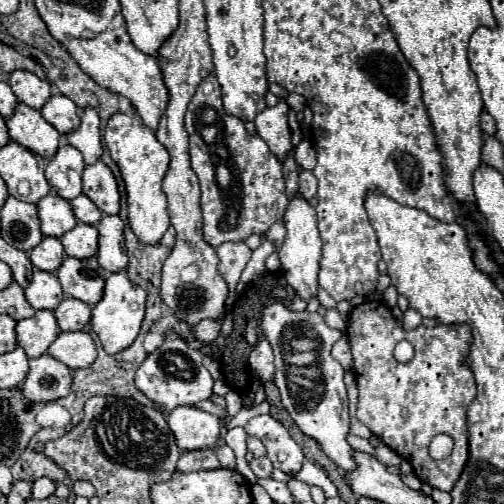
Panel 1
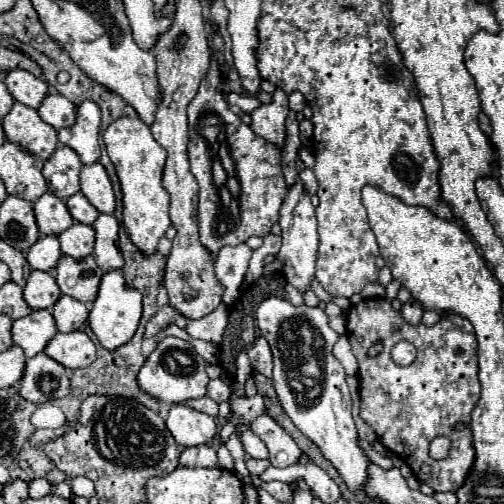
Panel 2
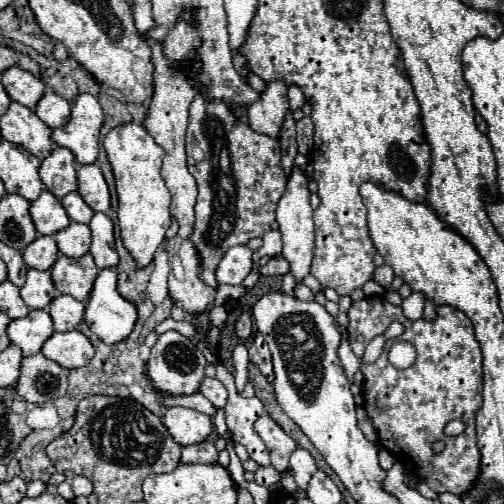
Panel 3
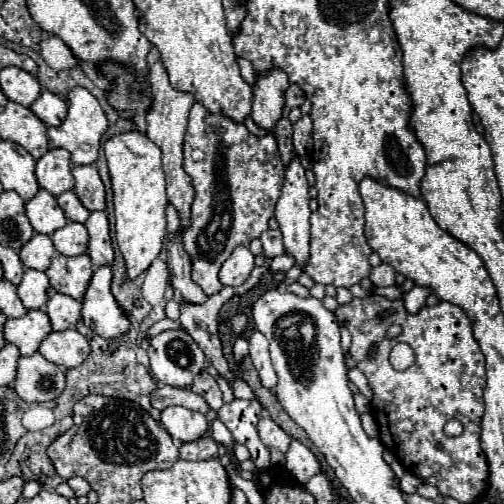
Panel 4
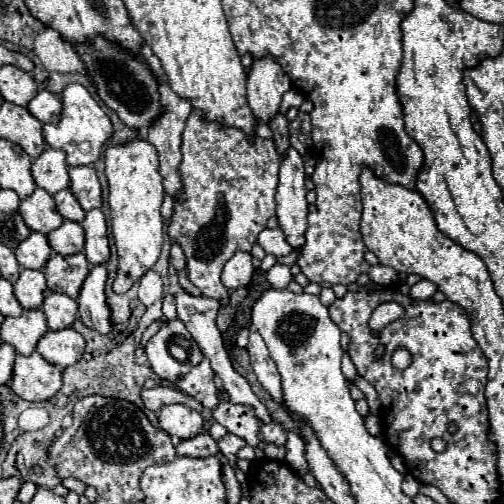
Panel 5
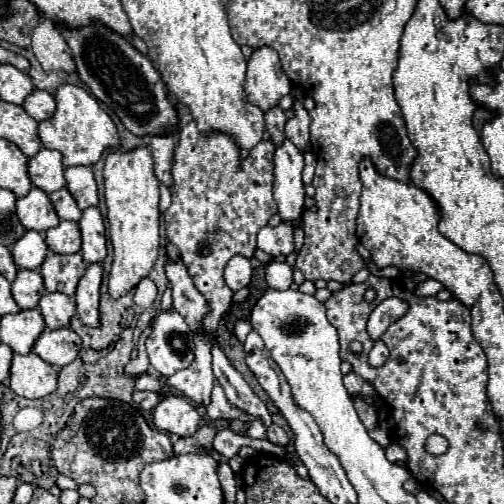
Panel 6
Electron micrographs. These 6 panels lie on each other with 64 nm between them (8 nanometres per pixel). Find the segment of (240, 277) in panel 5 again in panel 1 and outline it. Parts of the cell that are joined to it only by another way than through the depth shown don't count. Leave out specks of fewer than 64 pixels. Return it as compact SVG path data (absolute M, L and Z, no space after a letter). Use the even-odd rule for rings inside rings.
M226 242L226 244L220 244L216 248L216 254L220 258L218 270L220 270L222 278L226 280L230 291L225 304L228 307L233 307L237 302L234 300L237 299L236 284L240 282L240 274L252 256L252 250L244 242Z

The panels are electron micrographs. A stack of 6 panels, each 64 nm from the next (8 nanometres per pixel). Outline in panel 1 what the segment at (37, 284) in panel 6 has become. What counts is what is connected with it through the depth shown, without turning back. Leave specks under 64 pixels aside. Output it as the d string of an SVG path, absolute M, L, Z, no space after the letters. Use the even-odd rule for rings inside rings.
M34 270L32 280L24 292L26 292L28 304L34 310L42 310L42 308L54 310L60 304L60 300L64 300L62 286L60 286L56 274L52 274L52 272Z

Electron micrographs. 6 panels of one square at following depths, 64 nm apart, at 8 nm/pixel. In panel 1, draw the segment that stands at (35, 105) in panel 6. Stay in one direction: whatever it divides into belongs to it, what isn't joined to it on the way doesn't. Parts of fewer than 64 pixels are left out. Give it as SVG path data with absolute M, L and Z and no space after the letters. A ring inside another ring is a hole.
M56 94L56 96L50 96L50 100L44 104L44 108L40 110L42 118L46 122L50 122L60 134L68 134L72 132L74 128L78 128L80 124L80 116L78 116L78 108L76 104L62 96L62 94Z

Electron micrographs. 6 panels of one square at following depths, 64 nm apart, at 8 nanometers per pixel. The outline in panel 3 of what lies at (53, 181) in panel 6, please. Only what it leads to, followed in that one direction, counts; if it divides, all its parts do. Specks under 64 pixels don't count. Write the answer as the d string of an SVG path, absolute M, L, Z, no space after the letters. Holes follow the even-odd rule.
M54 148L50 156L42 160L40 180L44 182L46 190L50 190L56 198L62 198L68 192L76 190L78 184L76 184L74 162L76 160L68 148Z

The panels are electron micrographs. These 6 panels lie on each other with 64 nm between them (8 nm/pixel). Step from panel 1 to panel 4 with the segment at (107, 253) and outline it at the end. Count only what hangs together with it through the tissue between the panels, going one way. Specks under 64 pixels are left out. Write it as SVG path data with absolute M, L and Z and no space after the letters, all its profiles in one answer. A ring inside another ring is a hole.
M92 212L84 224L88 228L88 256L92 258L94 266L112 264L114 250L110 242L110 226L104 212Z

